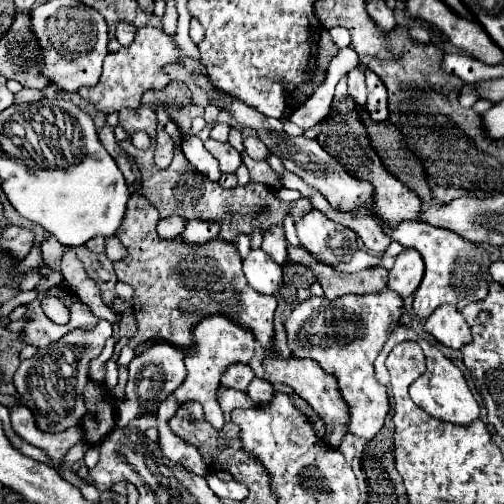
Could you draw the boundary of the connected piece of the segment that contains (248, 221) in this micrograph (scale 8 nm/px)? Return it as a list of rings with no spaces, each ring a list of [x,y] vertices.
[[[139,107],[137,111],[121,109],[119,111],[119,125],[131,135],[135,131],[147,131],[151,137],[151,147],[147,151],[139,151],[133,147],[131,139],[121,141],[121,147],[127,155],[133,157],[141,171],[141,193],[143,197],[159,211],[159,217],[171,217],[181,215],[187,219],[205,219],[205,221],[219,221],[221,233],[219,237],[227,241],[235,241],[239,231],[245,235],[251,235],[253,227],[259,227],[261,231],[269,229],[271,225],[281,225],[287,215],[293,217],[293,221],[299,221],[305,213],[311,211],[311,203],[307,199],[299,199],[295,203],[285,203],[275,197],[275,191],[261,183],[247,183],[245,187],[235,189],[223,189],[219,183],[209,181],[199,171],[195,171],[189,161],[183,157],[183,151],[175,151],[173,163],[167,169],[159,169],[153,161],[153,135],[157,127],[157,113],[147,107]]]

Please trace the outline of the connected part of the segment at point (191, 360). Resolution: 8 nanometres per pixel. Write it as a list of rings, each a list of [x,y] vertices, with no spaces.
[[[211,315],[203,321],[199,321],[199,325],[193,329],[193,345],[191,349],[185,353],[185,365],[187,365],[187,379],[181,383],[181,387],[175,391],[175,397],[179,399],[179,403],[185,403],[189,399],[195,399],[203,405],[205,409],[205,417],[207,421],[215,427],[221,429],[225,423],[223,411],[219,407],[217,401],[217,389],[221,385],[221,373],[225,373],[225,369],[233,363],[249,363],[251,357],[255,355],[255,343],[253,343],[253,335],[237,325],[235,321],[223,317],[223,315]]]

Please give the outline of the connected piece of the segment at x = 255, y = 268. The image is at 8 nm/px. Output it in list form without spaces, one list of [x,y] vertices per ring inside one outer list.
[[[251,249],[249,255],[243,259],[243,271],[249,285],[259,293],[275,293],[283,281],[281,267],[263,253],[263,249]]]

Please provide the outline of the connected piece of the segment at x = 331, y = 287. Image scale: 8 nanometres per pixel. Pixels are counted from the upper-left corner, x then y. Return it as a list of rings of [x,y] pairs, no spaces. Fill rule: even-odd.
[[[289,247],[287,251],[293,263],[301,263],[313,271],[327,299],[337,299],[349,293],[355,293],[355,295],[379,293],[387,289],[387,269],[385,267],[369,267],[357,273],[341,273],[333,267],[317,263],[303,247]]]

